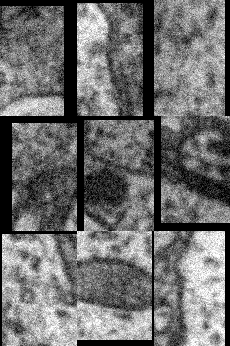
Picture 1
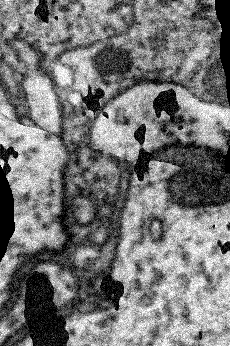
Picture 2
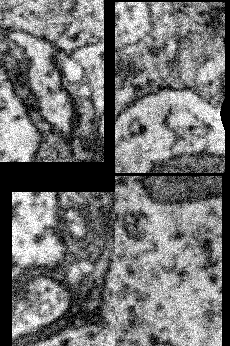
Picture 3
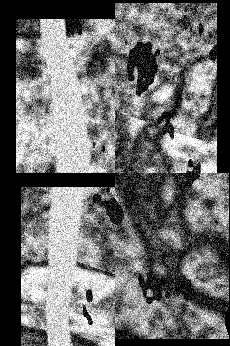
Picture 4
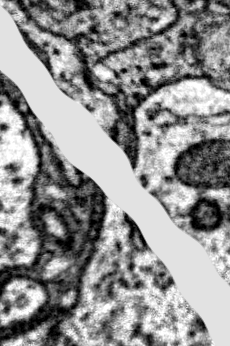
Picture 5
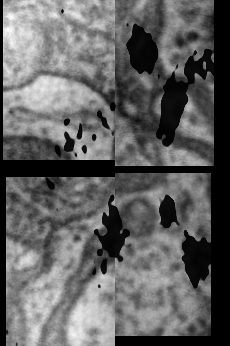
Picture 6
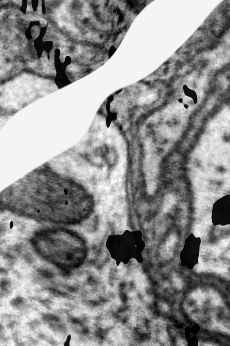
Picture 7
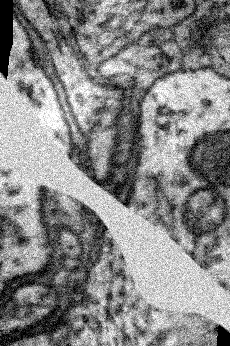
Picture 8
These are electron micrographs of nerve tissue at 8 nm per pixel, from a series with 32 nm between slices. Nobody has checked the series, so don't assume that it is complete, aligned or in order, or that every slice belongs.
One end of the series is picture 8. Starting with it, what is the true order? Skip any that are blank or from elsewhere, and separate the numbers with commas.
8, 7, 6, 5, 4, 3, 2, 1

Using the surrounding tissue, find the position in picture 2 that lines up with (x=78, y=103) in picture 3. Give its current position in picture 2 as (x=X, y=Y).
(x=70, y=108)

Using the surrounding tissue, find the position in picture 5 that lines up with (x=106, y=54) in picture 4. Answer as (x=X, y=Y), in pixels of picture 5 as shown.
(x=127, y=224)

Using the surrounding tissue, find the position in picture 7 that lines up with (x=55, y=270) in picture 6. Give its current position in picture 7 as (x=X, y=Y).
(x=178, y=108)

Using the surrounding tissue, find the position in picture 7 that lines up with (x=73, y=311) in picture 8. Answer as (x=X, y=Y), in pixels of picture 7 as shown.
(x=167, y=322)

